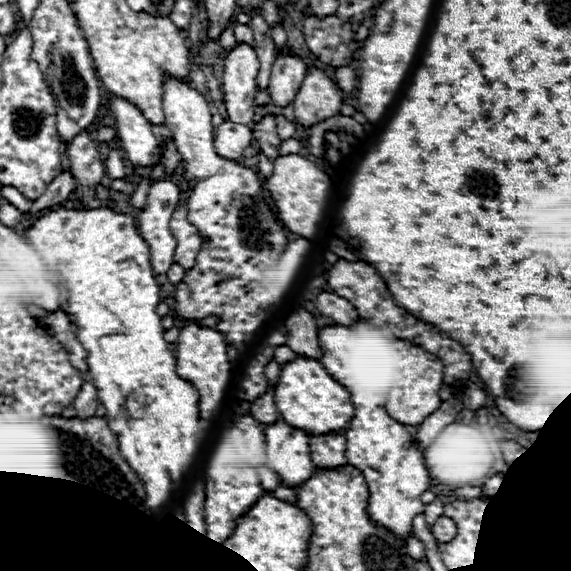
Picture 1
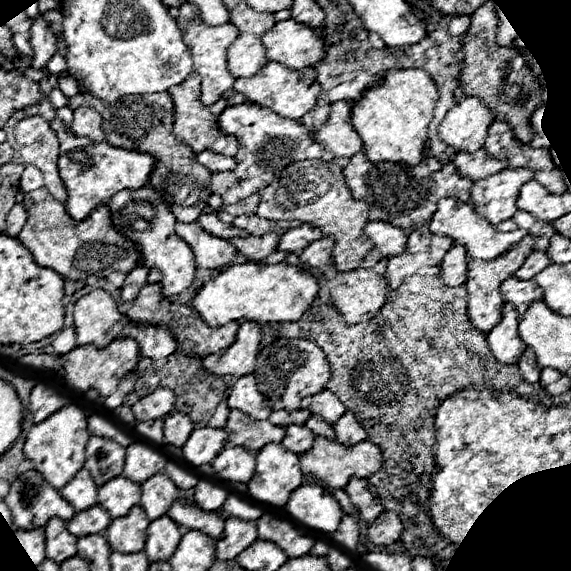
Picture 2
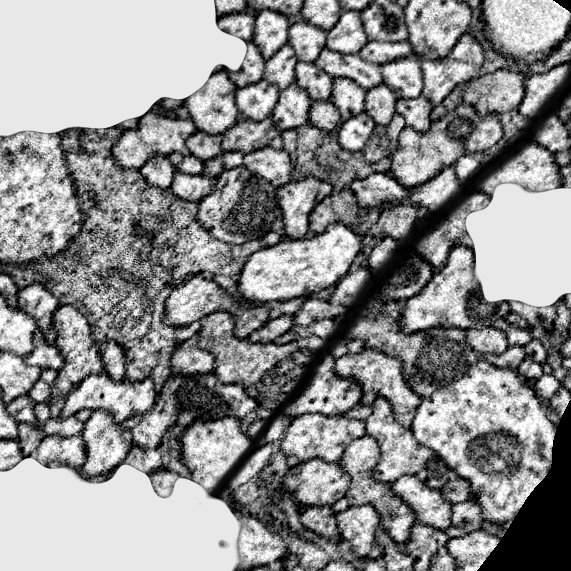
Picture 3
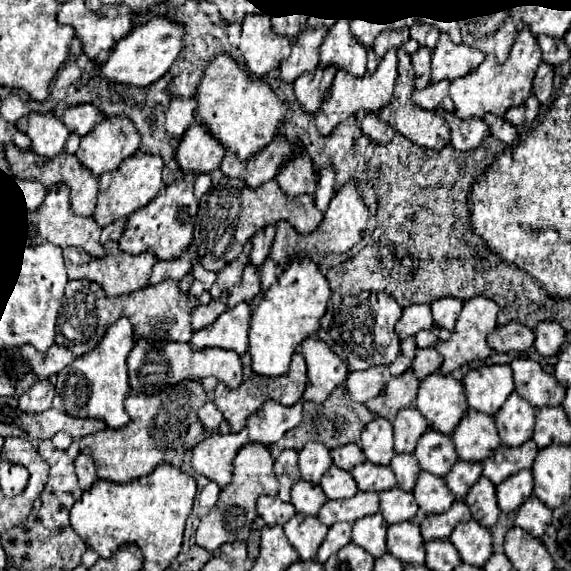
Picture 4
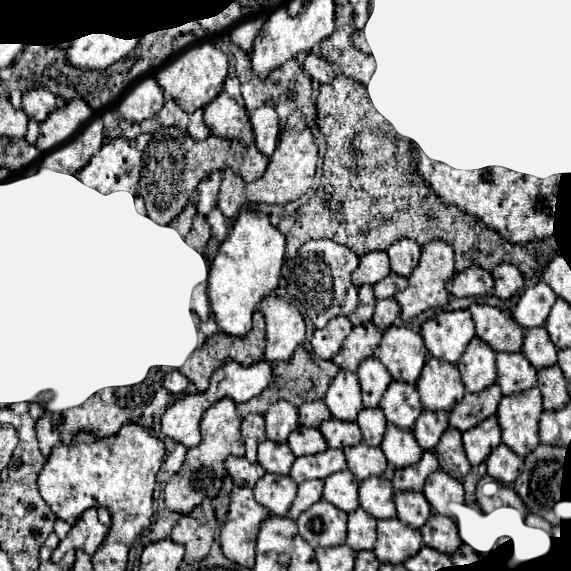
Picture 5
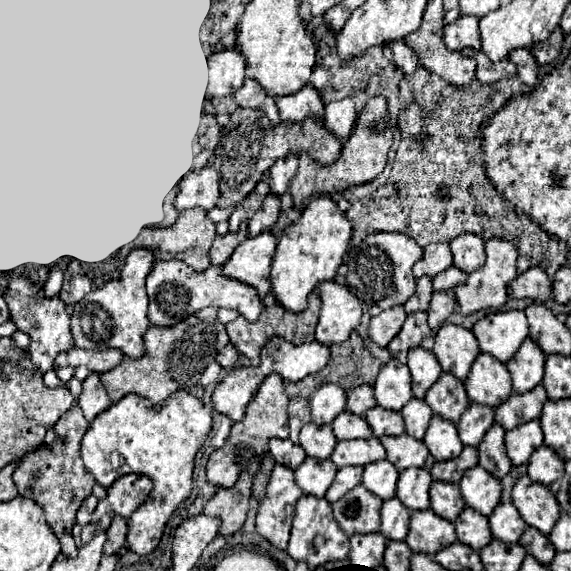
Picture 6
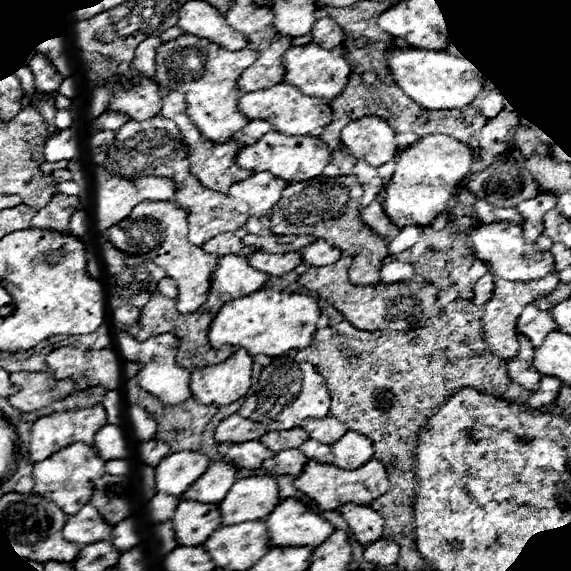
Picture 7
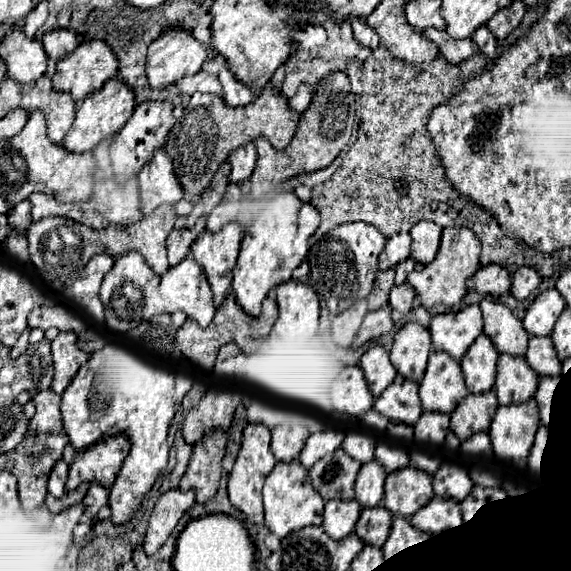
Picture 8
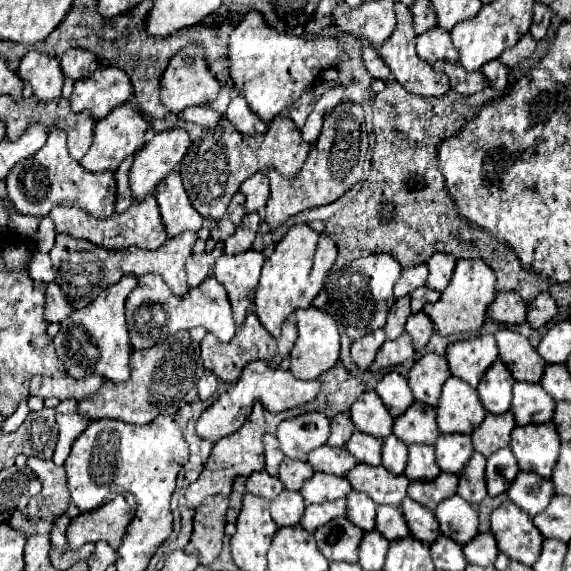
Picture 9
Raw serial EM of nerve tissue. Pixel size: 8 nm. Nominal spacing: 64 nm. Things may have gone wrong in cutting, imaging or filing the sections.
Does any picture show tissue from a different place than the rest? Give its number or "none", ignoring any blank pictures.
1

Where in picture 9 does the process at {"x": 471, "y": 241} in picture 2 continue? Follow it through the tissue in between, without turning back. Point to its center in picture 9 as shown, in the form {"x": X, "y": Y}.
{"x": 374, "y": 21}

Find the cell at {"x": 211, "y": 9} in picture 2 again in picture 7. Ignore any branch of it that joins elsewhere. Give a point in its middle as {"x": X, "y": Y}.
{"x": 196, "y": 17}

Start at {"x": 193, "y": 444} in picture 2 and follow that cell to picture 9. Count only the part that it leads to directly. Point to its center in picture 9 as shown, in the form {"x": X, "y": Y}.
{"x": 370, "y": 416}

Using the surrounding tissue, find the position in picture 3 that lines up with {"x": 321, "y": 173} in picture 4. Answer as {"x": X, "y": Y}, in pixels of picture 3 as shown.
{"x": 173, "y": 356}

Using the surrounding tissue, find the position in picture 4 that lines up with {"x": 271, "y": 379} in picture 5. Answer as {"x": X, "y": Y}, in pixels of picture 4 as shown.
{"x": 307, "y": 417}

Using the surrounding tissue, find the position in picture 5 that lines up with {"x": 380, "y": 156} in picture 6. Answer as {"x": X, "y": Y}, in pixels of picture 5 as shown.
{"x": 307, "y": 160}

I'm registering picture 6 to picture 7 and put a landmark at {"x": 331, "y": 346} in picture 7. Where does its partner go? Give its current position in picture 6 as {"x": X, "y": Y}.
{"x": 370, "y": 204}

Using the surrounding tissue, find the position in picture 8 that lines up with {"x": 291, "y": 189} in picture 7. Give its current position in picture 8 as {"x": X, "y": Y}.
{"x": 170, "y": 162}

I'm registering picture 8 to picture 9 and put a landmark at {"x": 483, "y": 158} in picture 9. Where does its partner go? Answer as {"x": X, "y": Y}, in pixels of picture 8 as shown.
{"x": 472, "y": 121}

